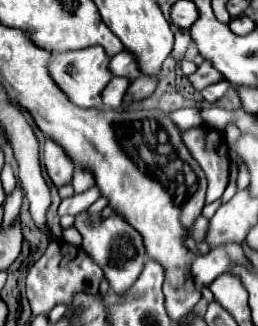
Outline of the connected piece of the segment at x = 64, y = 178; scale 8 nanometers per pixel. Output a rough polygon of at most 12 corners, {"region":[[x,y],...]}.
{"region":[[54,140],[44,144],[44,164],[56,186],[70,184],[74,160]]}

